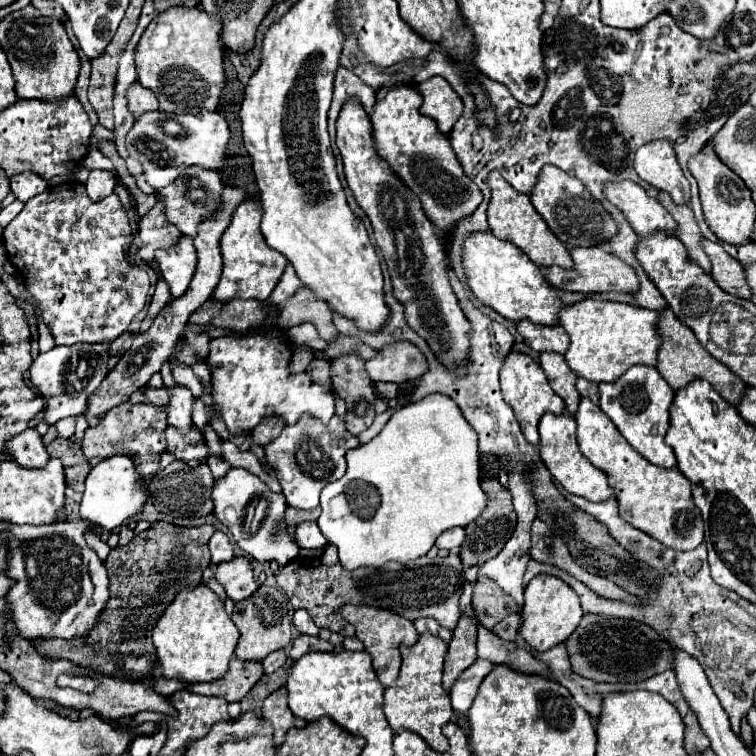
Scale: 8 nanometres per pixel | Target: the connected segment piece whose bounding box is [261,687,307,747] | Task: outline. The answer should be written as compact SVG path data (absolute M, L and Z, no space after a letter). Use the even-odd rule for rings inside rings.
M285 687L277 689L275 693L271 693L271 695L265 699L261 717L263 717L265 721L271 721L271 723L273 723L273 729L275 729L273 741L275 741L277 747L285 741L285 735L287 735L289 729L293 729L293 727L305 727L305 725L307 725L307 721L295 717L295 715L289 711L289 705L287 705L287 689L285 689Z

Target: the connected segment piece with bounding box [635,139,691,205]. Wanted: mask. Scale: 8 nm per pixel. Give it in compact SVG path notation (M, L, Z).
M651 141L635 155L637 175L659 191L667 191L677 205L687 205L691 199L691 185L675 157L669 141Z

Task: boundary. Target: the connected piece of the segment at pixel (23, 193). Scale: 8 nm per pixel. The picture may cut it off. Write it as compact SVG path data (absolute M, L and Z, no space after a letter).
M19 173L11 179L11 191L23 203L27 203L31 197L43 193L47 189L47 185L49 183L45 179L41 179L39 175L33 175L33 173Z

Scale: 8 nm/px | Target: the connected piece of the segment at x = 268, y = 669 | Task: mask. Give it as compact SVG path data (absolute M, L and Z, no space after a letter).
M285 649L269 653L269 655L263 659L265 675L271 675L271 673L273 673L273 671L277 671L279 667L283 667L283 665L285 665L285 661L287 661L287 653L285 653Z

